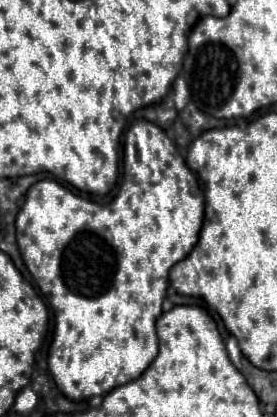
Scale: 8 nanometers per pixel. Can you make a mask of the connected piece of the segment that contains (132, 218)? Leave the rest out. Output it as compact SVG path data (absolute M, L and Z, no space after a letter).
M136 120L128 128L124 142L126 142L124 144L124 176L138 176L138 188L136 188L136 182L132 178L124 178L120 184L120 190L118 190L118 198L114 198L108 204L98 204L98 202L92 202L88 198L72 194L68 188L64 188L56 180L44 178L44 180L40 180L28 188L24 206L20 208L18 218L16 218L16 240L18 240L20 254L24 258L24 264L30 270L30 274L34 276L34 280L38 282L42 294L48 298L48 302L54 310L54 340L52 340L50 350L48 350L50 352L48 354L48 368L50 368L50 374L52 374L54 382L58 384L58 388L70 400L82 400L82 398L98 396L98 390L100 390L100 394L106 394L106 392L114 390L116 386L122 386L130 380L136 380L146 370L146 364L150 364L150 360L154 360L154 356L158 354L158 336L156 336L154 320L162 314L162 300L166 296L168 272L178 260L182 260L182 256L186 256L186 252L190 252L190 248L194 248L194 244L198 242L198 232L202 228L202 220L204 220L204 194L200 190L198 178L186 166L184 158L178 154L176 146L174 146L174 142L166 136L166 132L160 126L156 126L148 120Z

